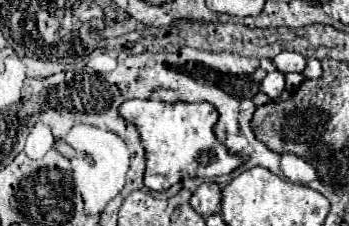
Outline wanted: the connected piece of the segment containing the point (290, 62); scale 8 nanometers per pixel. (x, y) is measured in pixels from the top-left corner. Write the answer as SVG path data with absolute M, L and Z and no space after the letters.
M279 52L275 58L273 58L273 64L279 72L287 74L287 72L303 72L305 68L305 56L297 54L297 52Z

